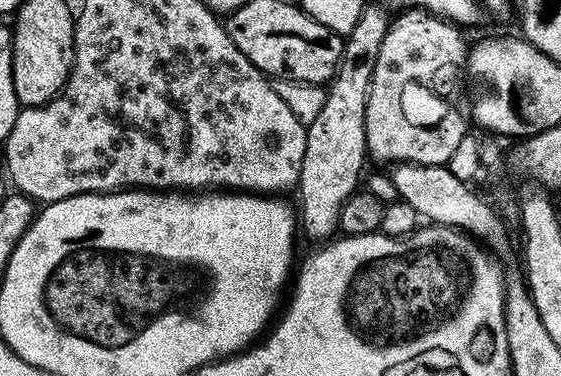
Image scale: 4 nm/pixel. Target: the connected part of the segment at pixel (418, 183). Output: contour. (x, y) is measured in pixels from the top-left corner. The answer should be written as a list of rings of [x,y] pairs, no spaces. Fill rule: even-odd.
[[[399,164],[393,169],[392,179],[400,199],[413,206],[423,221],[431,224],[444,224],[449,228],[461,228],[474,237],[475,241],[502,252],[506,248],[508,229],[491,205],[485,204],[470,189],[467,181],[456,178],[449,167],[440,164]]]

